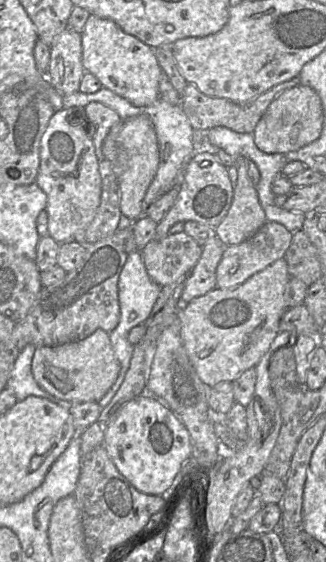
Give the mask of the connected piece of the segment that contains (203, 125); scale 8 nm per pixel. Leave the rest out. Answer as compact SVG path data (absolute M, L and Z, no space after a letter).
M297 76L272 87L249 103L237 104L227 99L207 96L200 92L195 85L188 83L181 97L181 106L195 131L207 131L222 126L237 133L253 133L257 123L275 97L284 90L299 84L300 78Z

